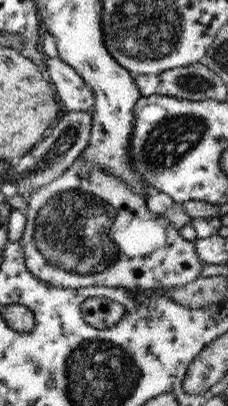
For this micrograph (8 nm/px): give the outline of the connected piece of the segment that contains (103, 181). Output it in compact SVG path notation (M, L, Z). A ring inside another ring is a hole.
M73 161L61 177L33 190L26 198L25 227L19 243L27 271L49 287L75 289L91 286L112 288L172 288L199 278L204 263L195 254L194 241L180 237L177 229L159 214L147 209L144 200L135 195L115 175L105 173L99 165Z

